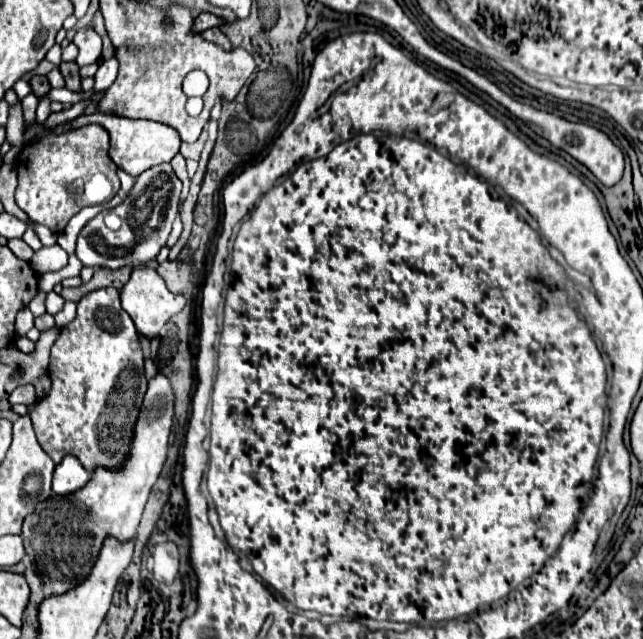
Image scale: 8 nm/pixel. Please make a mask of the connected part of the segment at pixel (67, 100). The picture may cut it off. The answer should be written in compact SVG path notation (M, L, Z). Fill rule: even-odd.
M60 88L60 90L50 90L48 92L48 98L50 100L58 100L58 102L62 102L62 104L76 104L76 102L80 102L80 100L84 100L84 92L80 90L80 92L72 92L72 90L68 90L68 88Z

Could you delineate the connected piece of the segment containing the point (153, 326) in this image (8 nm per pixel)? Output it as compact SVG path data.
M146 266L132 270L132 276L130 276L128 284L122 288L120 294L122 294L122 296L120 296L122 306L124 306L124 310L130 314L130 318L134 320L138 334L144 336L144 338L148 338L148 340L156 338L156 336L160 334L160 330L166 326L166 322L168 322L174 314L178 314L178 312L184 308L184 304L186 304L186 298L184 298L184 296L172 294L172 292L166 288L164 280L158 276L158 272L152 270L152 268L146 268Z

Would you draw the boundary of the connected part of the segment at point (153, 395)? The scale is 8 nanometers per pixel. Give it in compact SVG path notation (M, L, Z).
M158 374L148 384L148 392L134 426L130 450L120 466L96 466L92 478L84 488L68 496L54 494L42 500L36 510L26 516L22 526L24 548L44 586L48 586L52 594L64 594L88 578L108 536L116 538L120 544L126 544L136 534L148 494L158 480L158 474L166 460L168 436L174 416L172 404L172 388L168 380Z

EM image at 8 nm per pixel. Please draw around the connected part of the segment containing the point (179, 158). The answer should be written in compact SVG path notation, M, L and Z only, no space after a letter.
M176 154L172 160L170 160L170 164L172 164L172 168L174 168L174 172L176 172L176 176L180 178L183 184L183 189L180 196L180 202L188 196L189 188L190 188L190 178L187 173L186 162L184 162L184 156L182 154Z

